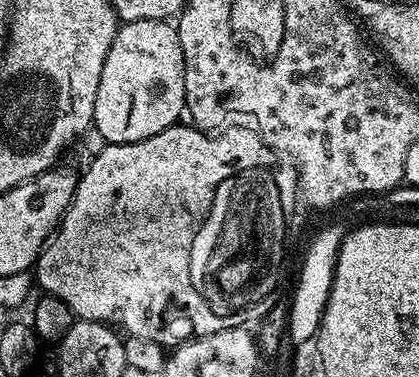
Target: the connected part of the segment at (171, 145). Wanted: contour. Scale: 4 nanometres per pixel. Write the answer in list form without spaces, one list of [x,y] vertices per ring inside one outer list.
[[[193,125],[182,126],[169,127],[144,141],[112,143],[103,146],[103,151],[87,165],[86,172],[83,170],[79,174],[78,184],[74,190],[72,201],[68,205],[68,209],[62,214],[62,222],[58,224],[54,234],[50,236],[46,246],[42,248],[41,253],[38,255],[38,262],[32,268],[32,275],[36,280],[37,286],[39,288],[42,286],[41,290],[45,294],[54,295],[60,301],[64,301],[64,305],[68,305],[68,309],[78,319],[109,321],[111,324],[121,328],[127,336],[130,334],[135,335],[138,339],[147,339],[150,343],[163,343],[166,349],[173,349],[179,343],[187,343],[190,339],[199,339],[205,335],[222,331],[228,325],[227,320],[223,316],[213,312],[213,309],[209,307],[208,301],[197,292],[196,286],[192,283],[192,277],[189,275],[189,255],[193,239],[212,209],[214,195],[217,193],[221,183],[244,170],[252,170],[254,168],[270,169],[274,159],[276,159],[276,152],[266,144],[253,126],[230,127],[214,139],[209,139],[210,135],[207,132],[199,131]]]

